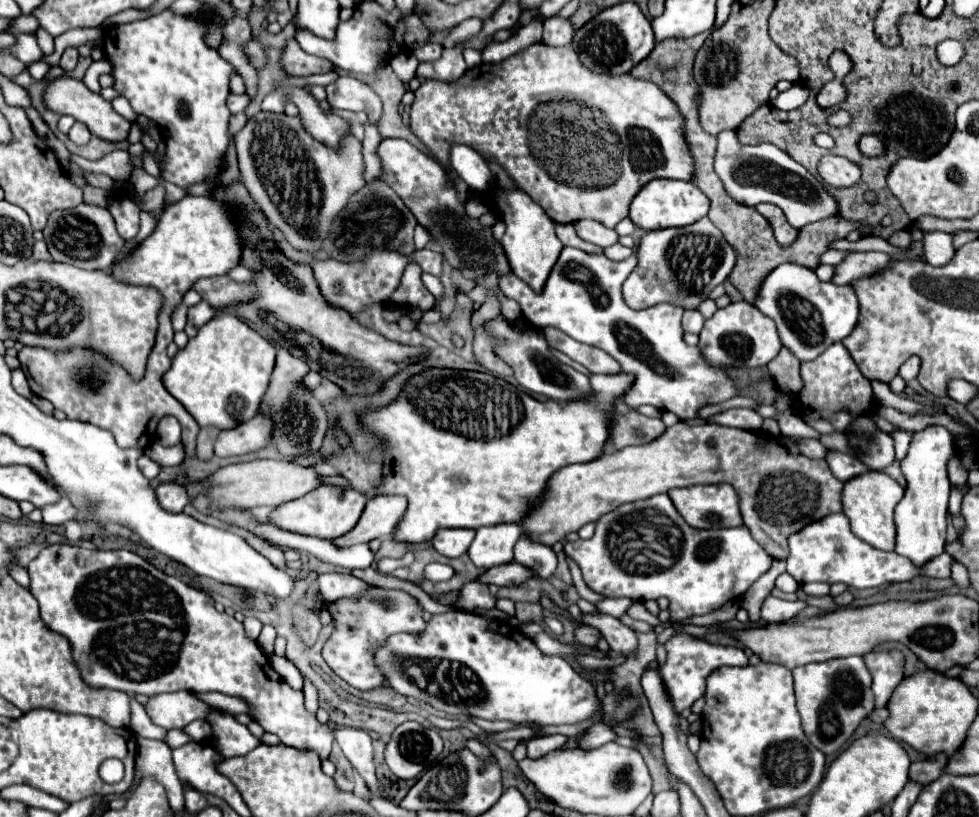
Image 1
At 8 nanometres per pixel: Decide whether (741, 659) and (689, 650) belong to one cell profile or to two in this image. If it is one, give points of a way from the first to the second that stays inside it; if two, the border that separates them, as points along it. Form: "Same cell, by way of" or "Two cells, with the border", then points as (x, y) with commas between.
Same cell, by way of (696, 648)

